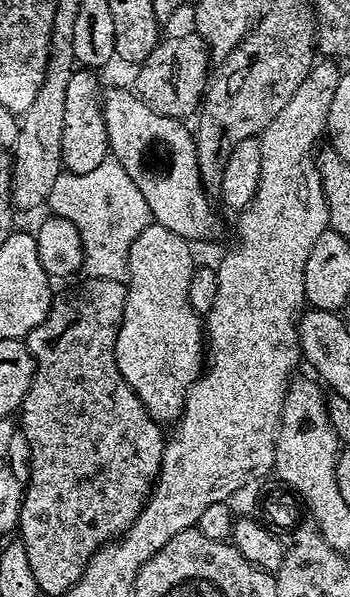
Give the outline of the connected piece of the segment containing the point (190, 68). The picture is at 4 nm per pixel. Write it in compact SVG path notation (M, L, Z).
M189 31L182 37L168 37L158 44L155 51L151 51L148 59L142 61L136 70L138 73L135 92L155 112L168 117L189 119L189 116L192 118L200 110L206 86L210 83L211 54L205 46L205 40L198 37L196 32Z

